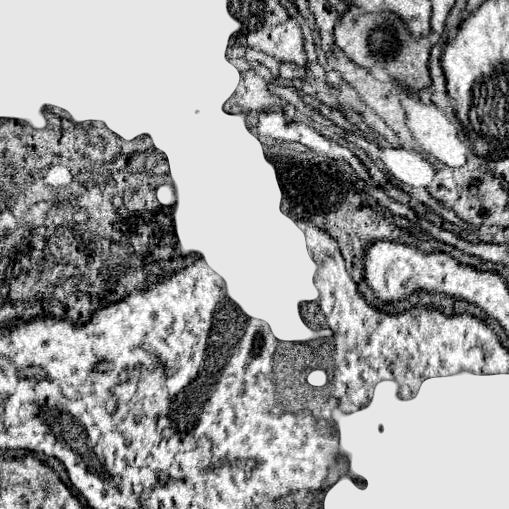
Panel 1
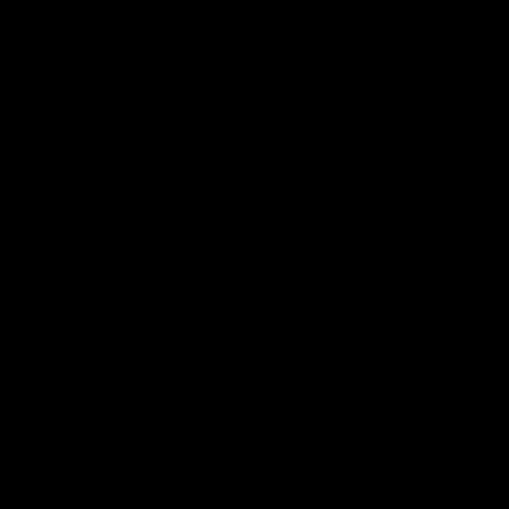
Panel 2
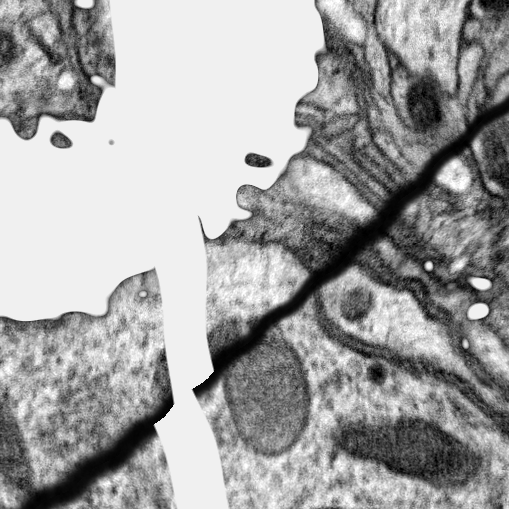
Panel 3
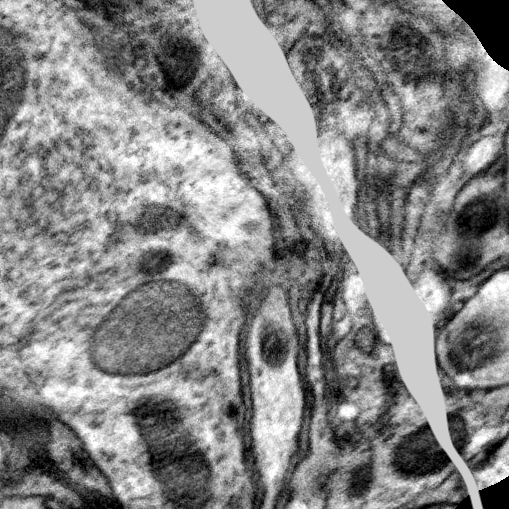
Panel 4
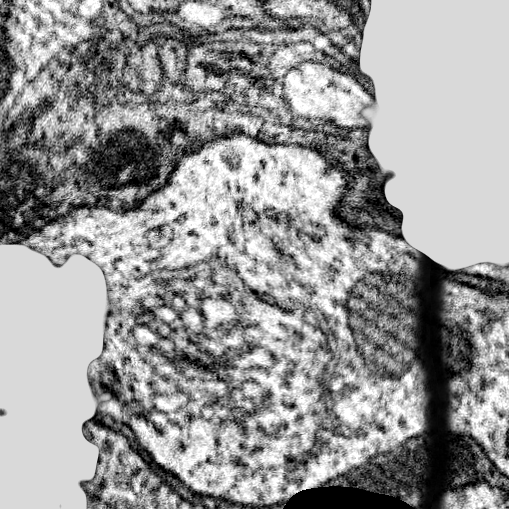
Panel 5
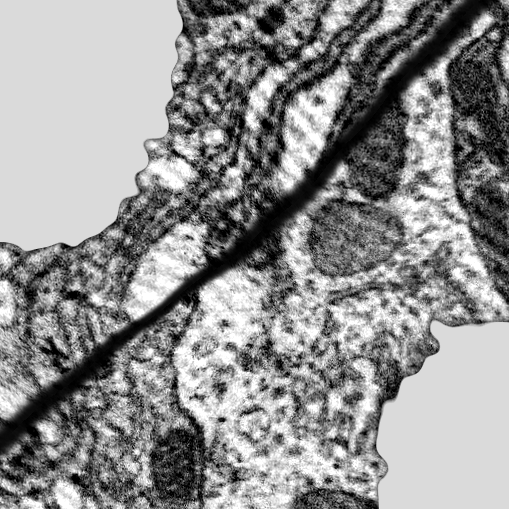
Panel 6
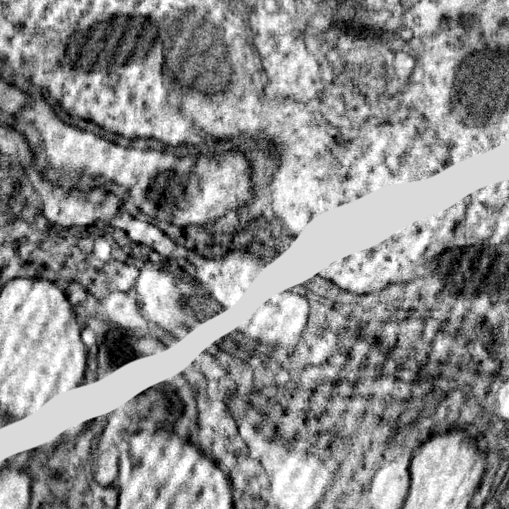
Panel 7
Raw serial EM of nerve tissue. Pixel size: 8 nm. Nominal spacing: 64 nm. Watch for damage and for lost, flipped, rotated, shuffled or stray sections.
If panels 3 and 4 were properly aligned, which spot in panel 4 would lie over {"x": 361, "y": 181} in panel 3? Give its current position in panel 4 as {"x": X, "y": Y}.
{"x": 367, "y": 208}

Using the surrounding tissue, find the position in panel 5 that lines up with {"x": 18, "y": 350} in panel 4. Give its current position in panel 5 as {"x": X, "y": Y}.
{"x": 335, "y": 434}

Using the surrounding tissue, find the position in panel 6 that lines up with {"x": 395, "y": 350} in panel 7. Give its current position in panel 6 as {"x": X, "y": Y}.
{"x": 100, "y": 388}

